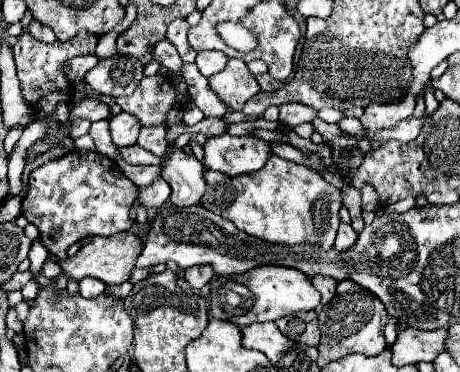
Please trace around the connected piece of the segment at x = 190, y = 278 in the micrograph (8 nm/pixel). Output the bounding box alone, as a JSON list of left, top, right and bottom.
[184,266,214,288]

